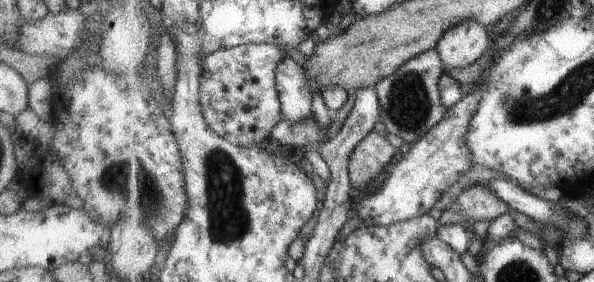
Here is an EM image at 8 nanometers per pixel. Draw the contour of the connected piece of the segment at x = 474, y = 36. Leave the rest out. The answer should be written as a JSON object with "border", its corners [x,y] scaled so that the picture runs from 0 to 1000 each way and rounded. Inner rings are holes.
{"border":[[[774,82],[741,138],[734,181],[756,241],[788,241],[796,230],[825,160],[822,103],[811,82]]]}

